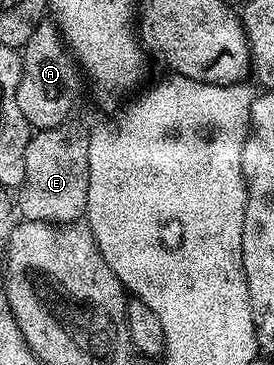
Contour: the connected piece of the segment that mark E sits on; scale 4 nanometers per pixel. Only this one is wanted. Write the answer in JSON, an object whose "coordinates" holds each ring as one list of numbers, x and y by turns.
{"coordinates":[[62,125,37,131,25,150,25,182,20,188,19,211,34,223,76,223,85,214,89,184,89,137,77,127]]}

